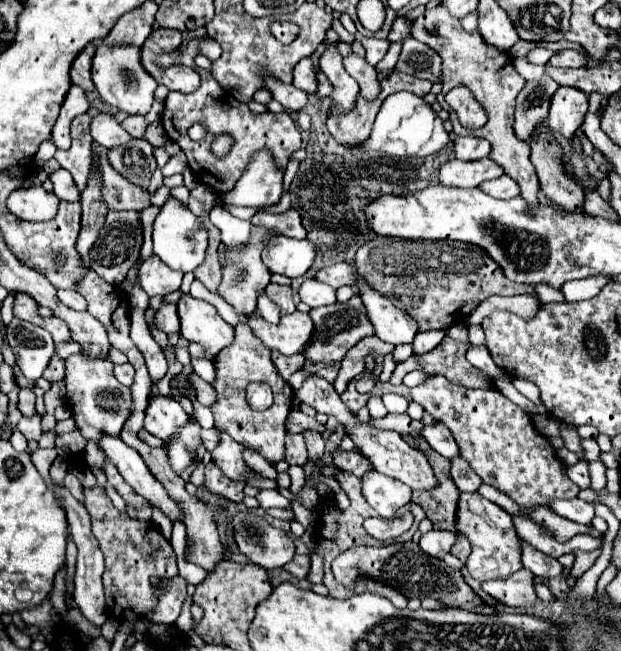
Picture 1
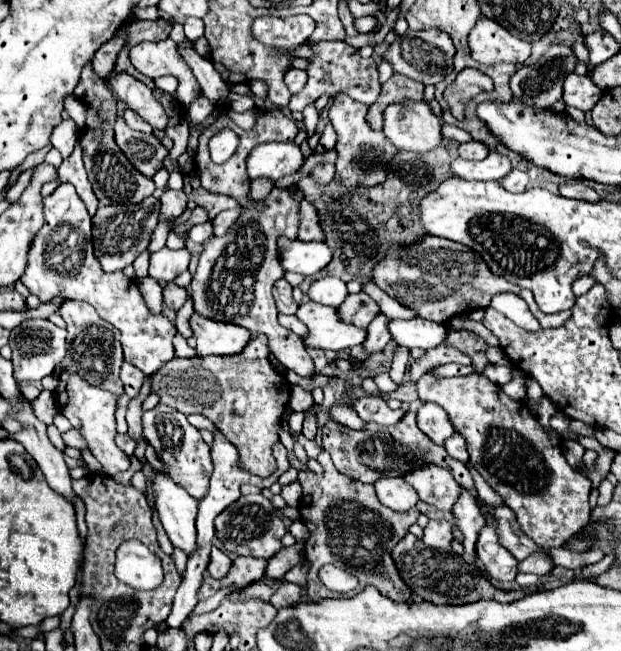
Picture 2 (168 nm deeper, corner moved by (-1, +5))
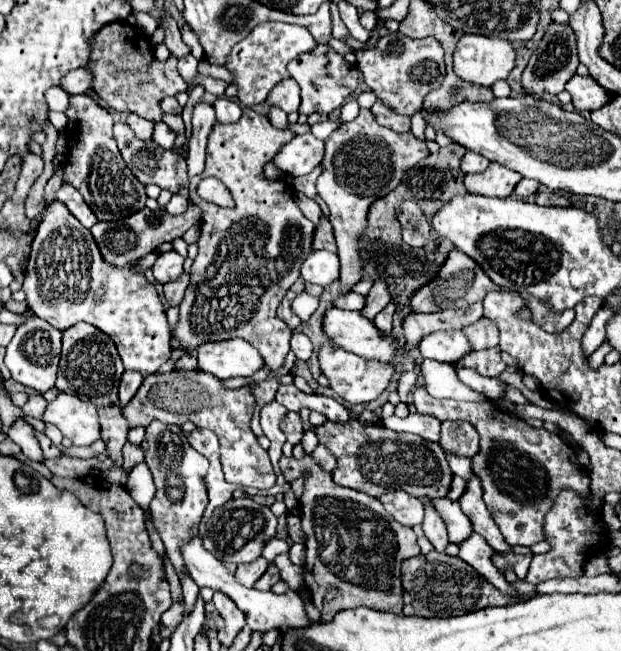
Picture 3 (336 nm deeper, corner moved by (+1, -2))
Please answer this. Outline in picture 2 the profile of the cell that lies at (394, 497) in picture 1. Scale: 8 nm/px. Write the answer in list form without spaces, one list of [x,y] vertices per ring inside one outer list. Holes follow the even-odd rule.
[[[394,477],[394,479],[378,479],[374,483],[378,499],[394,509],[394,511],[408,511],[418,503],[418,493],[414,493],[414,487],[408,485],[402,477]]]

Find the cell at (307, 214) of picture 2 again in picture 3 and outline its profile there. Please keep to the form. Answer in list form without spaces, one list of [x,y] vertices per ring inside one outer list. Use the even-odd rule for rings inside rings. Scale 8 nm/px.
[[[326,216],[320,218],[320,224],[314,230],[314,242],[312,242],[314,250],[328,250],[328,252],[336,252],[336,242],[334,242],[334,230],[328,222]]]

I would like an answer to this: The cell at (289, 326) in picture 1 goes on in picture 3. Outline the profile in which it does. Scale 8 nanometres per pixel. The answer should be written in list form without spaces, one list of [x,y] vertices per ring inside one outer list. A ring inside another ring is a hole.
[[[328,308],[322,320],[322,330],[328,340],[332,340],[338,348],[354,352],[362,358],[376,358],[382,362],[390,362],[396,346],[394,338],[384,338],[374,322],[360,316],[360,312],[348,312],[340,308]]]

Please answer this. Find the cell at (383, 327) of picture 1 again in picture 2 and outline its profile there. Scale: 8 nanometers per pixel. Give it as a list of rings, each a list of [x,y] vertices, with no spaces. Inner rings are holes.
[[[416,317],[410,321],[390,321],[390,333],[392,333],[392,339],[402,347],[432,349],[446,339],[448,329],[444,323],[434,323],[434,321]]]

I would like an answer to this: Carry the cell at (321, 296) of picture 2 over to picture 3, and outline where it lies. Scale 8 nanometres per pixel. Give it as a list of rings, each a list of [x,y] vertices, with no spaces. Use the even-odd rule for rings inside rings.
[[[346,292],[346,294],[338,294],[332,304],[342,310],[360,310],[360,308],[364,308],[364,296],[356,294],[356,292]]]

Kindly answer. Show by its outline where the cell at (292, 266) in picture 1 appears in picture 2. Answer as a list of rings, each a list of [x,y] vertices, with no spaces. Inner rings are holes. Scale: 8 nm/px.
[[[286,241],[280,251],[282,267],[286,271],[302,273],[302,275],[316,275],[322,271],[330,259],[332,249],[326,243],[306,243],[306,241]]]

